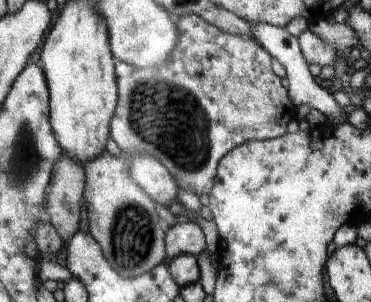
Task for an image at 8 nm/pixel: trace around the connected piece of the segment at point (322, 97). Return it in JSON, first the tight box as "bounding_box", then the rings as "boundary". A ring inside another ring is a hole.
{"bounding_box":[248,22,348,126],"boundary":[[[248,22],[250,24],[250,30],[252,30],[252,38],[259,43],[260,48],[268,51],[268,54],[272,55],[272,58],[276,58],[286,70],[286,78],[288,78],[288,94],[291,94],[292,100],[297,105],[310,105],[316,110],[320,110],[331,125],[338,126],[338,124],[344,124],[348,121],[348,115],[336,100],[332,93],[328,93],[326,89],[318,85],[314,81],[314,76],[309,71],[309,64],[306,62],[297,37],[292,36],[285,27],[277,27],[270,24],[256,24],[256,22]]]}

